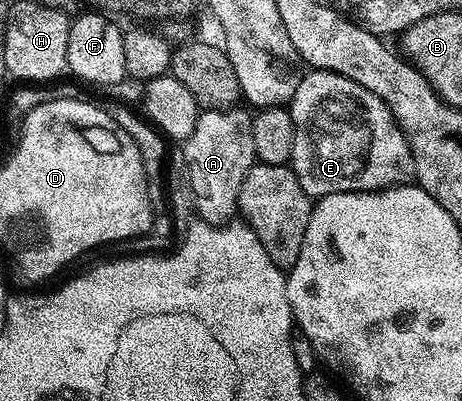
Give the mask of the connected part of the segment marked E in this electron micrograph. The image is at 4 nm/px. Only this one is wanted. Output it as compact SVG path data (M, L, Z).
M324 69L304 72L289 108L293 119L293 127L295 128L293 131L293 155L289 167L297 175L301 187L308 197L318 199L334 193L369 193L396 185L410 185L415 181L415 164L413 163L413 155L407 142L407 136L399 130L399 124L393 119L386 103L381 99L377 99L377 95L373 95L373 91L365 91L365 87L361 87L361 83L353 83L353 79L345 79L345 75L337 75Z

